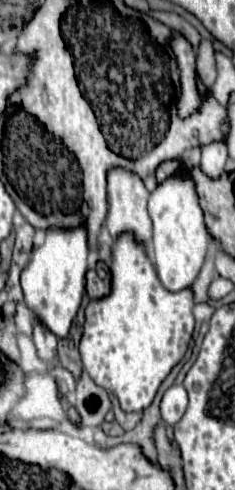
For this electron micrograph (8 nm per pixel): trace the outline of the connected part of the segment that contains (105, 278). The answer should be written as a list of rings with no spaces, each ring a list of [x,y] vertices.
[[[97,261],[95,267],[87,271],[87,293],[91,299],[101,299],[111,291],[111,269]]]

